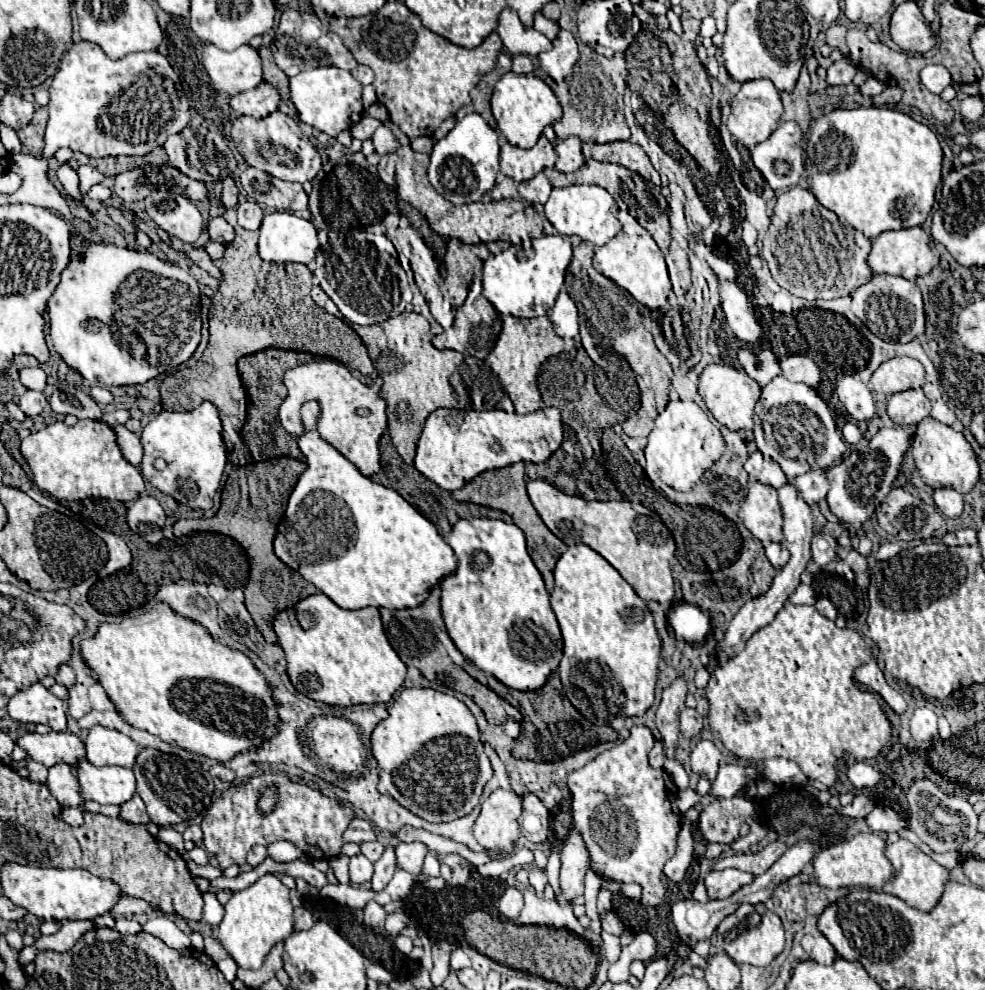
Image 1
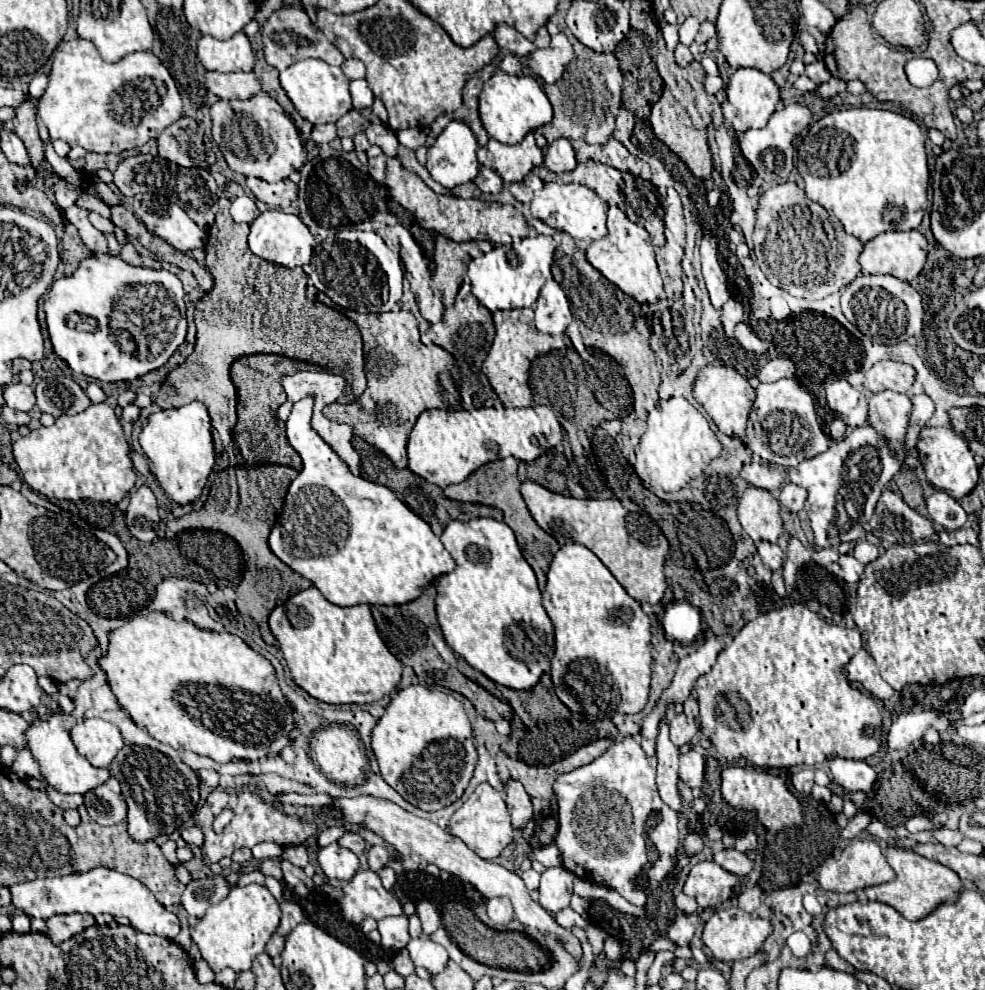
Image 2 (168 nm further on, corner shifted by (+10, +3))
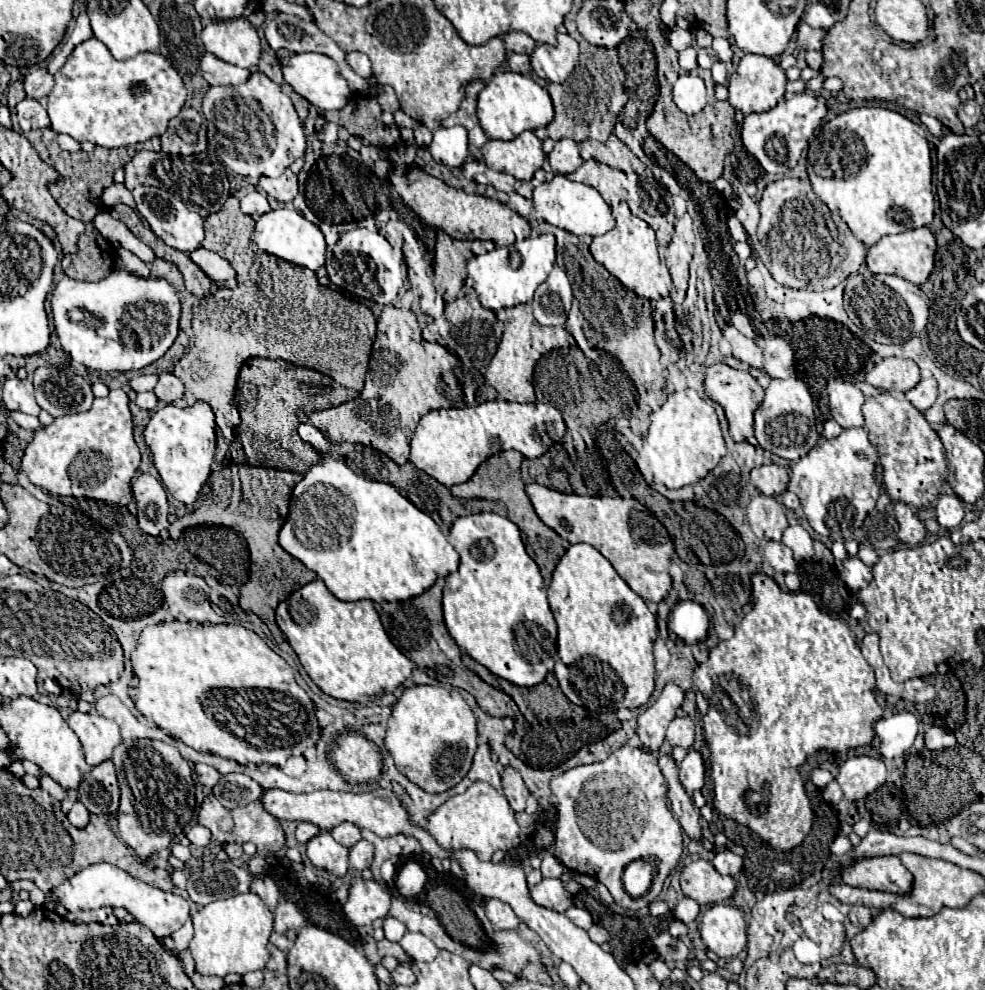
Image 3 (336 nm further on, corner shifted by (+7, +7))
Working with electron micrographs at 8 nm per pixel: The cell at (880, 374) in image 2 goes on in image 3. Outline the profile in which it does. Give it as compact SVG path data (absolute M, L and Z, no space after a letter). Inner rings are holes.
M885 358L865 376L865 380L879 390L907 392L919 382L919 366L905 358Z

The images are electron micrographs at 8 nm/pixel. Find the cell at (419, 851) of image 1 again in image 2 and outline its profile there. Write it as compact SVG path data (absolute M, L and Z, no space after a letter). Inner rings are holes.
M370 846L368 848L368 868L370 870L380 870L388 860L392 860L390 852L386 852L384 846Z

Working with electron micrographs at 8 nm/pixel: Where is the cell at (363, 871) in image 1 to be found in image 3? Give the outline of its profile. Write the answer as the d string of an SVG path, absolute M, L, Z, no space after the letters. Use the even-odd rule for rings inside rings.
M329 832L307 842L307 856L317 868L325 868L331 876L345 876L349 872L349 850L333 840Z

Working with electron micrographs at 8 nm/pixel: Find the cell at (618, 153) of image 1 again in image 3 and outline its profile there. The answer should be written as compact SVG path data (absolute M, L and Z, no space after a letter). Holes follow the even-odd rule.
M611 134L607 142L597 142L597 140L585 140L579 142L579 152L583 160L597 160L603 164L609 164L611 168L619 168L623 172L635 172L644 174L646 166L615 136Z

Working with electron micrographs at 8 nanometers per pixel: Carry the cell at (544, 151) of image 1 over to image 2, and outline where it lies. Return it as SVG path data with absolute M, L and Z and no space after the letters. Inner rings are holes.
M530 132L520 144L508 146L494 138L490 138L488 146L478 152L480 164L496 170L504 182L522 182L526 174L544 162L542 150L534 142L534 134Z

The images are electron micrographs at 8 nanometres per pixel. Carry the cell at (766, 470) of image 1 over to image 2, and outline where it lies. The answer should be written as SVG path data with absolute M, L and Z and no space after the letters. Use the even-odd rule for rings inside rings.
M752 462L748 466L744 466L742 470L742 478L762 490L776 490L784 484L784 474L778 466L766 464L766 462Z

